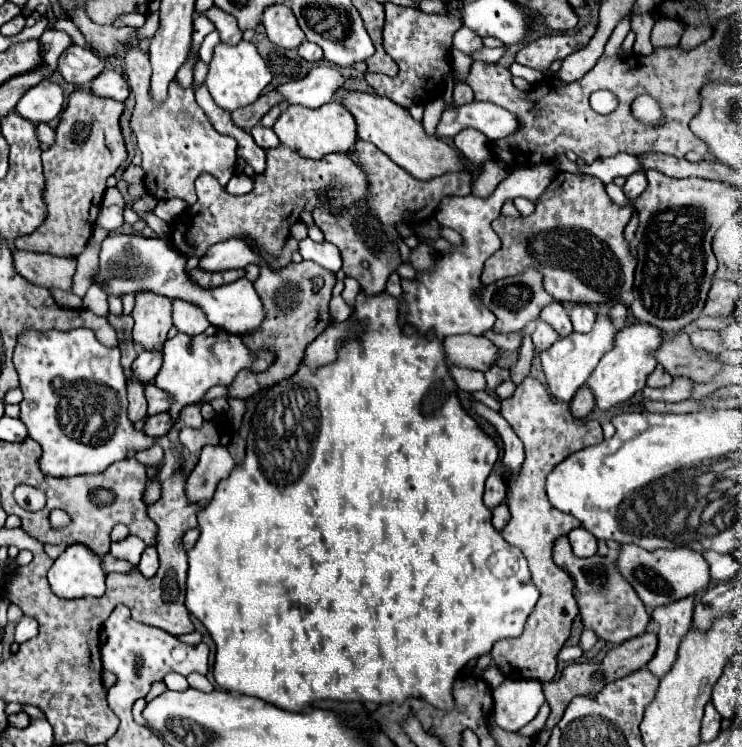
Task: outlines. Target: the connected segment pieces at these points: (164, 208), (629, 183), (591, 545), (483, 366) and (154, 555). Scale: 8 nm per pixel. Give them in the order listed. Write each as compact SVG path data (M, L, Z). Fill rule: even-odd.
M172 198L172 200L164 200L164 202L158 202L158 206L154 208L154 214L166 222L174 222L184 210L188 208L188 204L184 200L178 200L178 198Z
M634 172L632 176L628 176L626 178L626 184L624 184L624 194L626 194L626 198L638 198L642 192L644 192L644 188L646 188L646 176L644 176L644 172Z
M576 528L576 530L572 530L570 534L568 534L568 538L570 538L570 546L572 546L572 552L576 554L576 556L592 556L592 554L596 554L596 538L588 532L588 530L584 530L584 528Z
M448 336L444 340L444 350L448 356L448 362L462 366L462 368L474 368L480 372L486 372L496 364L496 358L500 348L496 348L488 338L484 336Z
M146 548L144 550L138 568L140 568L142 576L146 576L146 578L152 578L156 574L156 570L158 570L158 552L156 552L156 548Z

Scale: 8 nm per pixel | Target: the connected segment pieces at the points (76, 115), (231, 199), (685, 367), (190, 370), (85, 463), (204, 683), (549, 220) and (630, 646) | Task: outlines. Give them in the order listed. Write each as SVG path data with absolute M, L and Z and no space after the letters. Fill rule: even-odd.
M82 86L70 94L66 110L62 112L56 126L56 142L42 152L48 220L36 232L16 238L14 244L18 250L66 258L76 258L84 252L96 216L102 208L106 180L122 166L128 156L120 130L122 112L122 102L96 96L88 86Z
M280 144L272 150L266 150L266 172L254 178L254 190L250 194L232 196L220 188L214 176L208 174L196 180L196 192L198 202L190 206L182 218L176 220L172 232L174 246L182 254L202 256L212 244L218 244L232 236L250 236L262 250L278 256L290 236L290 226L298 222L298 214L302 210L312 212L314 206L348 208L354 202L366 198L366 178L362 168L352 164L346 154L328 154L322 160L312 160ZM182 224L186 230L184 234Z
M678 332L676 336L666 336L656 350L656 360L662 364L670 376L688 376L694 382L708 382L722 368L714 354L706 354L690 344L686 332Z
M210 328L208 332L202 332L198 336L188 336L188 334L176 334L174 338L166 340L164 344L164 364L154 380L154 384L164 390L170 398L170 408L166 410L172 418L172 424L178 422L178 412L186 404L196 404L202 400L202 396L212 388L212 386L228 386L234 376L240 370L250 370L250 372L264 372L270 368L274 362L276 352L270 348L258 350L256 354L250 352L248 346L240 340L240 336L232 336L224 332L222 328Z
M24 330L18 334L18 342L14 348L14 366L20 378L20 390L24 392L24 400L20 404L20 420L28 428L30 438L42 446L40 468L48 476L78 476L104 472L104 468L108 468L110 464L124 460L128 450L138 452L140 448L148 448L148 444L156 442L148 436L142 436L142 432L136 432L134 424L128 420L126 376L124 368L120 366L120 350L102 346L92 330ZM82 396L96 398L90 402L88 412L82 406Z
M190 674L188 676L188 682L192 688L198 688L198 690L204 690L204 692L212 692L214 686L208 682L206 676L200 676L200 674Z
M556 172L556 178L550 182L546 192L536 200L536 210L526 218L498 216L494 228L502 238L502 248L494 252L484 266L482 282L494 284L504 276L518 276L528 266L534 266L544 274L544 288L558 302L578 302L578 304L604 304L618 300L624 292L632 290L636 262L630 254L630 246L624 240L624 226L634 214L634 206L626 204L624 208L614 204L604 190L602 180L596 176Z
M646 632L646 634L638 636L638 638L630 638L630 640L622 642L620 646L612 648L612 650L604 656L604 660L598 662L598 664L594 664L594 662L572 662L572 664L568 664L568 666L562 670L562 674L560 674L558 680L542 682L542 690L544 690L546 702L548 702L550 708L552 708L552 714L548 716L548 728L554 728L554 726L560 722L560 718L564 716L566 706L570 704L570 700L572 700L574 696L590 696L590 698L594 698L594 696L596 696L606 684L610 684L612 680L624 678L624 676L628 676L628 674L640 670L642 666L646 666L646 664L652 660L656 648L658 648L656 634L654 634L654 632Z

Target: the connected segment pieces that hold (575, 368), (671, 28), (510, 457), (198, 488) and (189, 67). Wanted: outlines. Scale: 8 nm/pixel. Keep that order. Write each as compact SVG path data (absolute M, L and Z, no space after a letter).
M598 314L594 328L588 334L578 334L572 332L566 338L560 338L558 342L554 342L548 350L538 352L540 360L542 360L542 368L546 374L546 384L550 388L550 394L556 400L562 402L570 402L572 396L576 394L576 390L580 386L584 386L584 382L588 380L588 376L592 374L592 370L596 368L596 364L600 362L600 358L614 346L614 338L616 338L616 326L612 324L608 314Z
M658 18L652 28L650 40L654 48L660 46L676 46L682 38L684 22L676 18Z
M474 402L474 410L476 410L478 416L482 416L490 424L494 424L498 434L502 436L502 442L504 442L502 466L508 470L510 476L516 476L520 472L520 468L522 468L522 462L524 462L524 444L522 444L522 440L514 434L514 430L508 426L508 422L498 412L486 408L480 402Z
M208 446L204 448L200 462L192 470L192 474L186 480L186 494L190 504L204 502L208 504L214 496L216 484L226 478L234 468L232 456L228 456L228 450L224 446Z
M190 52L190 56L188 56L188 60L186 60L186 64L178 70L178 74L176 74L176 80L182 84L182 86L190 86L192 82L194 82L194 64L198 62L198 52Z

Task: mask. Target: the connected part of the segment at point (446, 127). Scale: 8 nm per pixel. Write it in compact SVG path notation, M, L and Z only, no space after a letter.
M470 102L464 106L456 108L446 108L438 126L436 126L436 136L438 138L452 138L464 128L474 128L480 130L488 140L500 140L508 138L514 132L520 130L520 120L490 102Z

